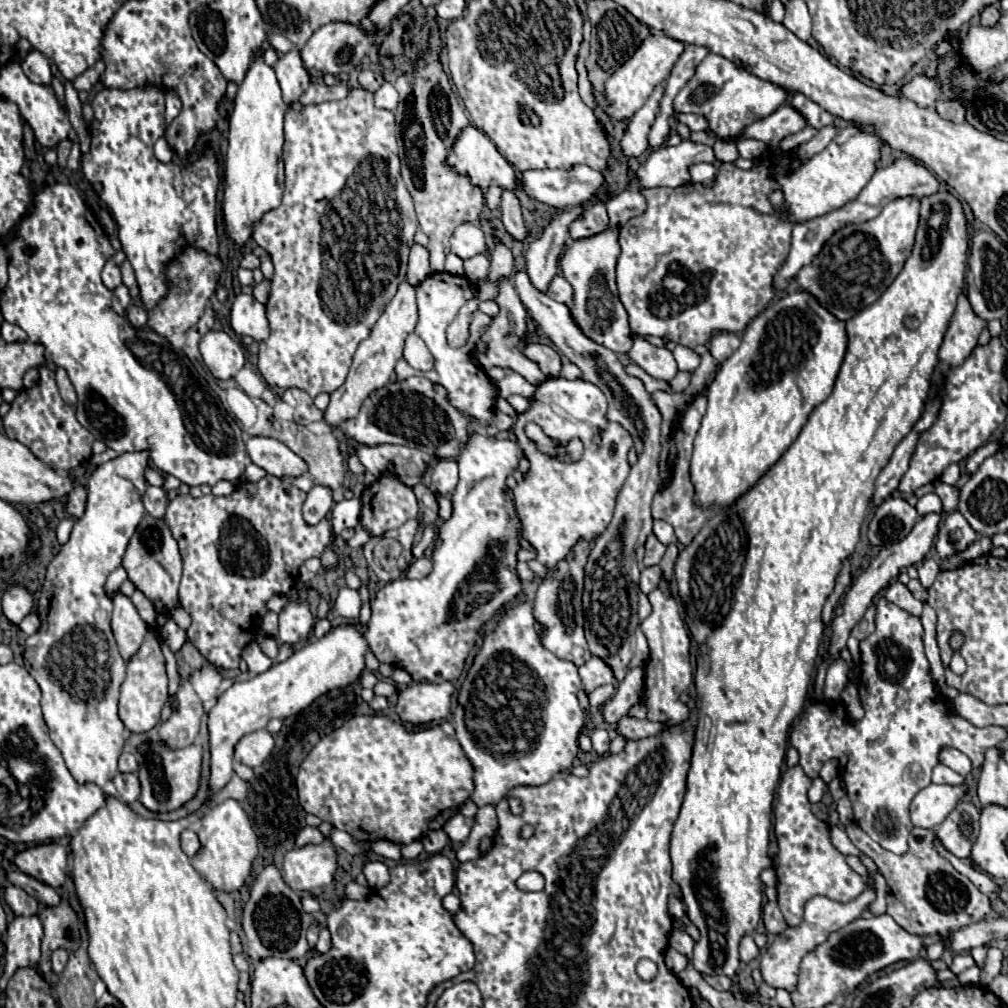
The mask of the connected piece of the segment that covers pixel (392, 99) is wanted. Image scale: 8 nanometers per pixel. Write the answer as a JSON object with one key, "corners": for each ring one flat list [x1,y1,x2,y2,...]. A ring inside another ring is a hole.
{"corners":[[385,82,377,92,375,92,375,106,377,108,385,108,385,110,395,110,399,102,399,94,393,88,393,84]]}

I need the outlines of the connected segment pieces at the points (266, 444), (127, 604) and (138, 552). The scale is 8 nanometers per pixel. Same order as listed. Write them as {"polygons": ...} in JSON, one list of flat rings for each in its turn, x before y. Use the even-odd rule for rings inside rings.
{"polygons":[[[249,436,245,440,247,454,253,464,277,478,295,478,307,472,307,464,291,452,283,442,265,436]],[[115,592,113,606,115,608,113,608,113,618,111,618,111,628,119,644,119,652,123,660,127,662,139,650,143,636,147,632,147,624,141,620,131,598,125,596,123,592]],[[145,514,139,530,135,530,127,552,123,556,123,568,129,574,129,580,149,598,153,600,155,608,161,610,163,606,167,610,171,610,173,606,179,604,177,600,177,586,181,580,181,554,179,554,179,546,177,540,173,538,169,526,165,524,163,518,153,518,151,514]]]}

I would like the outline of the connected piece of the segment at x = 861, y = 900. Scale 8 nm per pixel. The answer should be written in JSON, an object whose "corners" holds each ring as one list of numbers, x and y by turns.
{"corners":[[867,886,867,890,855,898,851,904,839,904,839,902,831,902,825,896,815,896,805,904,805,916,801,926,795,928,787,928,785,932,781,932,775,942,771,942,771,946,765,948,765,952,761,954,759,960,759,968,763,972,763,980,773,986,773,988,785,988,787,992,791,992,791,988,795,988,795,980,797,980,797,972,799,972,799,962,801,958,815,948,815,944,821,944,823,940,827,940,827,932,831,932,831,928,839,928,839,924,849,924,851,920,859,918,861,912,875,900,875,890,871,890,871,886]]}

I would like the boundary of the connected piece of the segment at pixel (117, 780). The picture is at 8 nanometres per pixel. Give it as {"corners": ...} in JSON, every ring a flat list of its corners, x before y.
{"corners":[[117,774,117,776,113,778,113,784,115,784,115,788,117,788,119,798,121,798,125,804,133,804,133,802,139,798,139,794,141,794,137,774]]}

